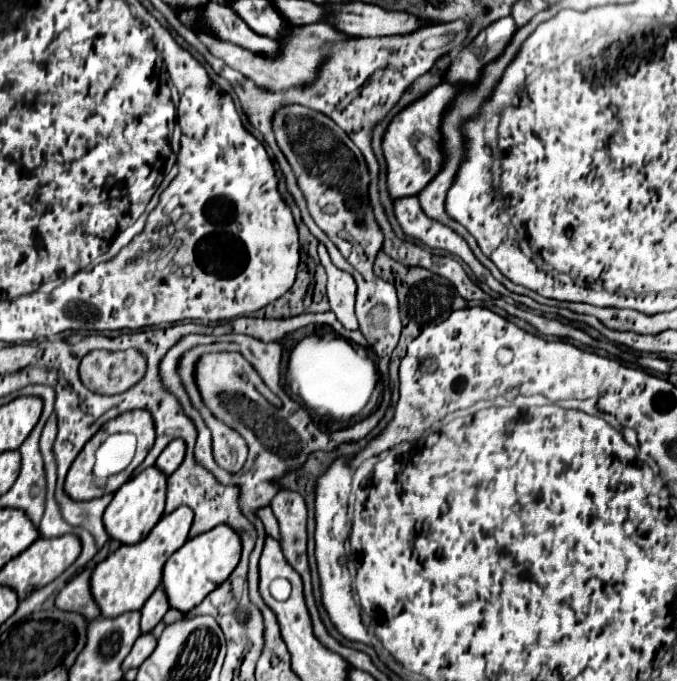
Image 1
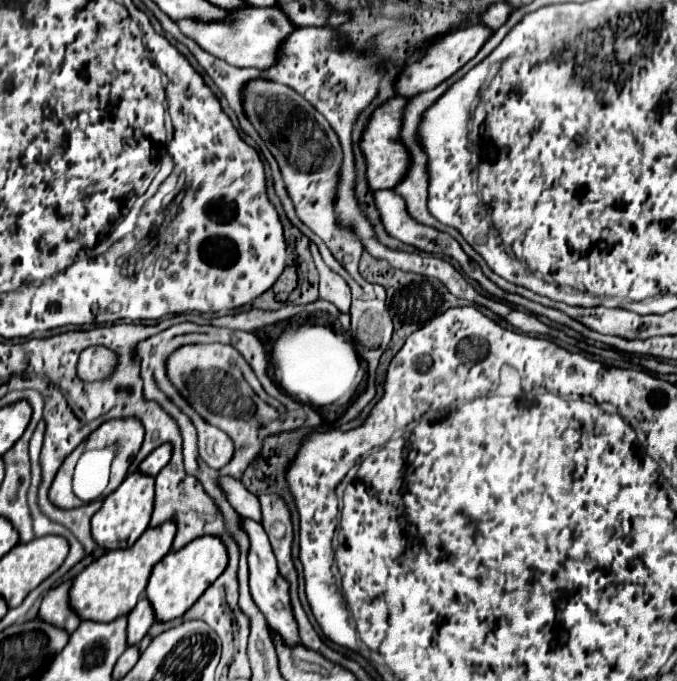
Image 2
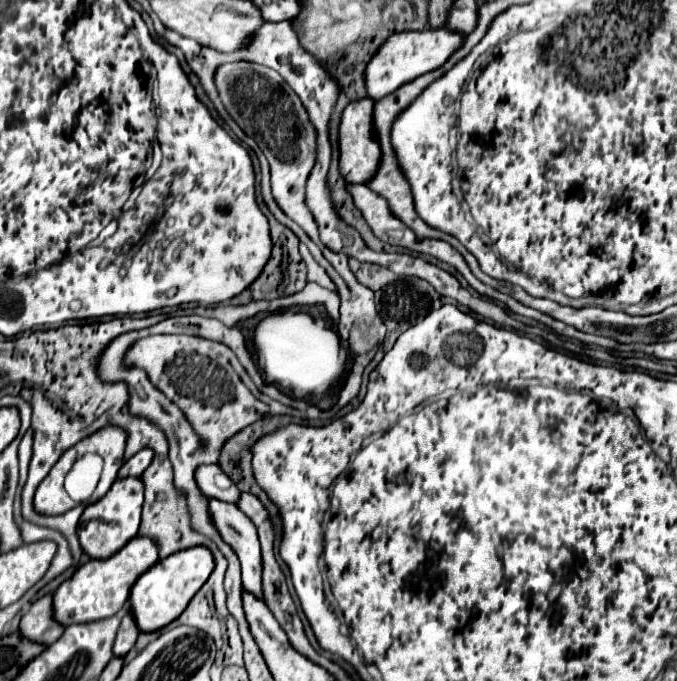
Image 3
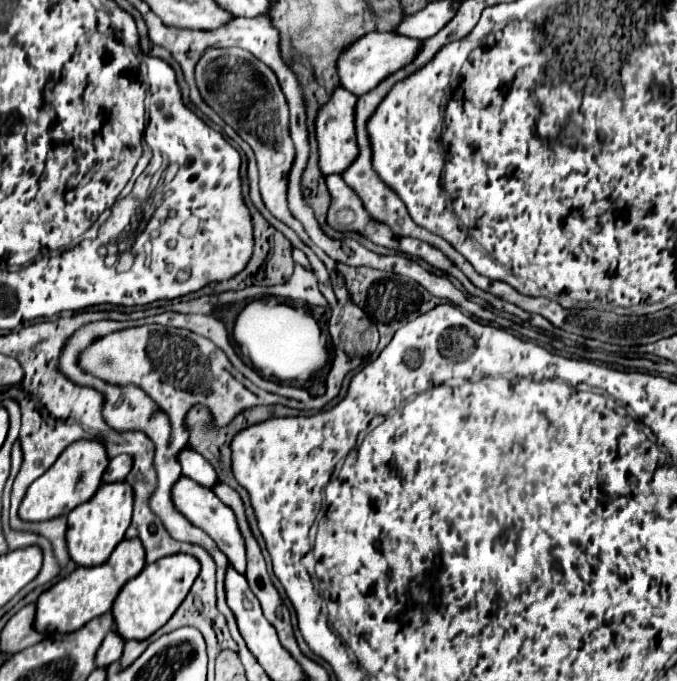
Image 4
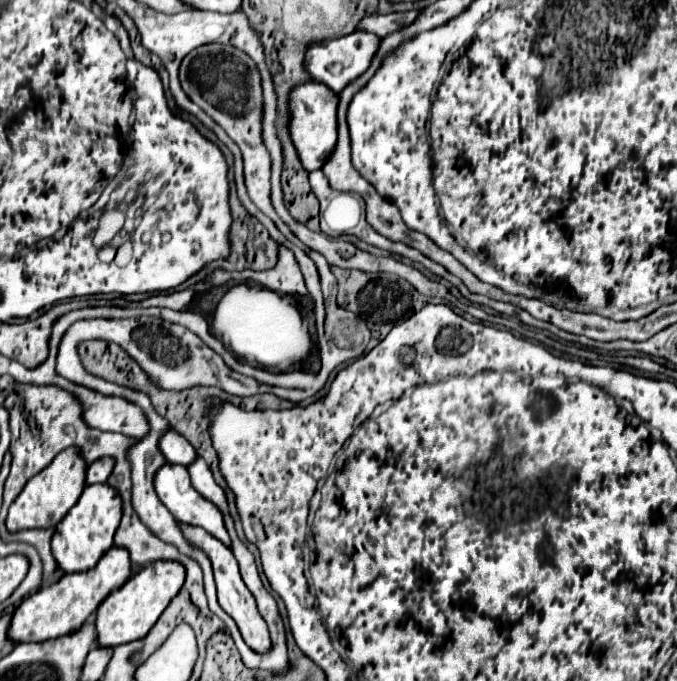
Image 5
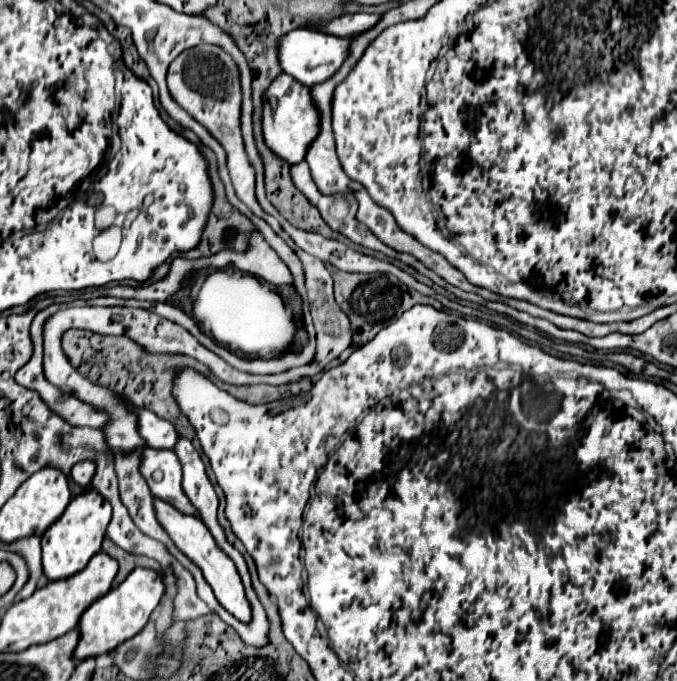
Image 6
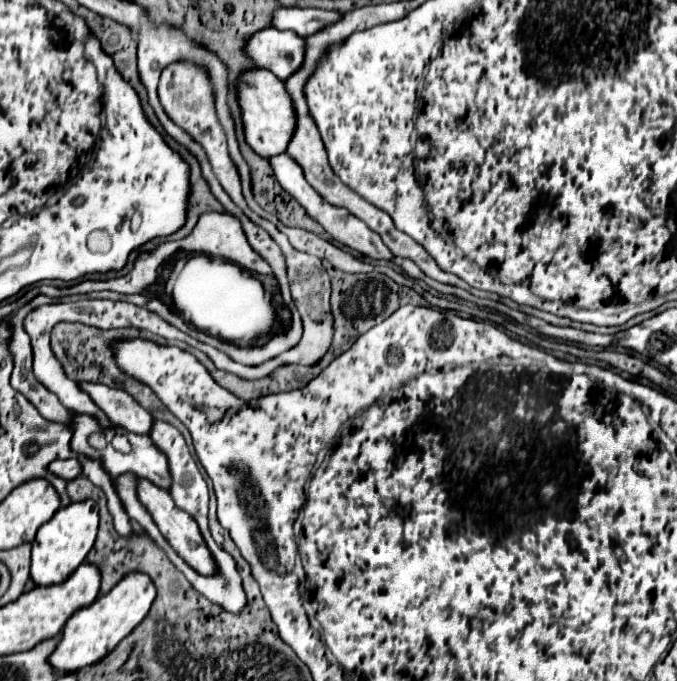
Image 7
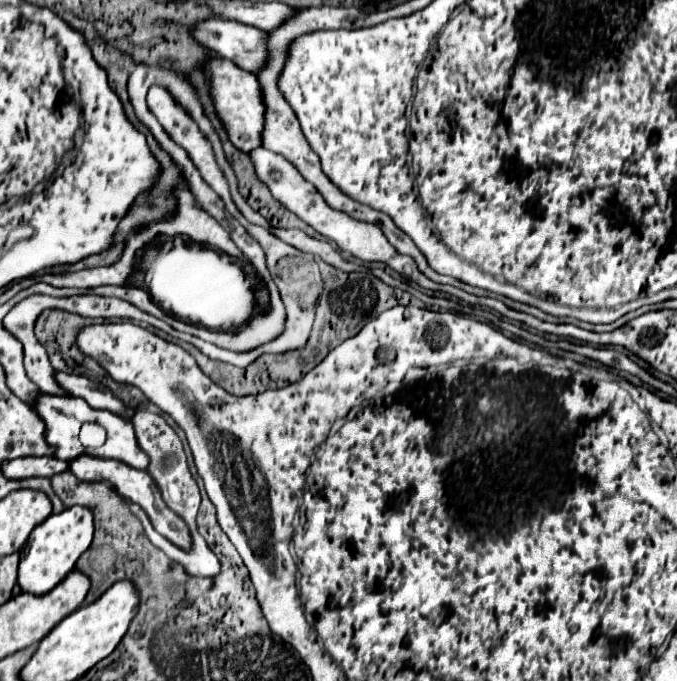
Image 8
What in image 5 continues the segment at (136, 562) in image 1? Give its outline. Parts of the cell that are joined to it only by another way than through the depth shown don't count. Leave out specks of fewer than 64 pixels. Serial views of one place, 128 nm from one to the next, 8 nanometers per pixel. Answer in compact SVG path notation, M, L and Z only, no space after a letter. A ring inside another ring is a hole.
M112 546L92 570L64 574L56 584L40 588L40 592L28 596L16 608L8 636L14 642L42 642L76 632L84 624L84 620L98 610L98 604L102 604L110 592L118 590L130 578L130 574L132 574L130 552L126 548Z

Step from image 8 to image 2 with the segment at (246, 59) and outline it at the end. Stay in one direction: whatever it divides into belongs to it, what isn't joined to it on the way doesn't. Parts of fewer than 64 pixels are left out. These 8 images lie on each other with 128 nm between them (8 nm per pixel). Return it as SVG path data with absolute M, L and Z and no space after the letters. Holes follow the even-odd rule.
M472 24L472 26L466 26L466 28L440 36L438 40L434 40L434 44L426 50L426 54L418 62L406 66L406 70L402 72L402 76L398 80L398 94L416 96L420 92L440 86L444 80L448 80L452 74L456 74L464 64L468 64L478 54L478 50L486 44L486 40L488 40L488 36L492 36L492 32L494 30L484 24Z

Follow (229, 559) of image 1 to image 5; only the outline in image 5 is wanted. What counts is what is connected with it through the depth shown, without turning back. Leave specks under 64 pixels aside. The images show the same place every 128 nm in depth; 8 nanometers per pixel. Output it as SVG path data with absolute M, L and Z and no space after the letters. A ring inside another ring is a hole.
M158 560L142 568L138 574L130 576L130 580L114 590L98 608L96 612L96 632L100 646L120 646L126 642L134 642L144 638L156 620L162 616L164 608L174 600L174 596L184 586L186 568L180 562L172 560Z

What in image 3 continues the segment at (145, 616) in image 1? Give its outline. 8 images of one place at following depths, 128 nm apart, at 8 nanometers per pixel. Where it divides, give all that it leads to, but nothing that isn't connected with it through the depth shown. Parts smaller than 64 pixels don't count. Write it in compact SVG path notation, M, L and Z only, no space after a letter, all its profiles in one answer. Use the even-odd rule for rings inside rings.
M128 606L128 612L126 612L126 616L122 618L122 624L120 624L120 630L118 630L118 636L116 636L114 656L124 656L124 654L128 654L128 652L134 648L138 634L140 634L140 628L136 626L136 622L134 622L134 618L132 618L132 612L130 612L130 606Z

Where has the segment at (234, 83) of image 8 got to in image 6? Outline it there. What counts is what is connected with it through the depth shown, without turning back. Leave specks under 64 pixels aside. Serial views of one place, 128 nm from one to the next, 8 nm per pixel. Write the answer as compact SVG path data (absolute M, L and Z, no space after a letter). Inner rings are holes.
M288 74L278 76L266 90L262 126L266 144L274 150L274 154L290 164L300 164L304 160L304 152L308 152L308 144L312 144L316 132L320 132L320 110L316 108L316 104L312 104L312 94L308 92L308 86L292 80L292 76Z

